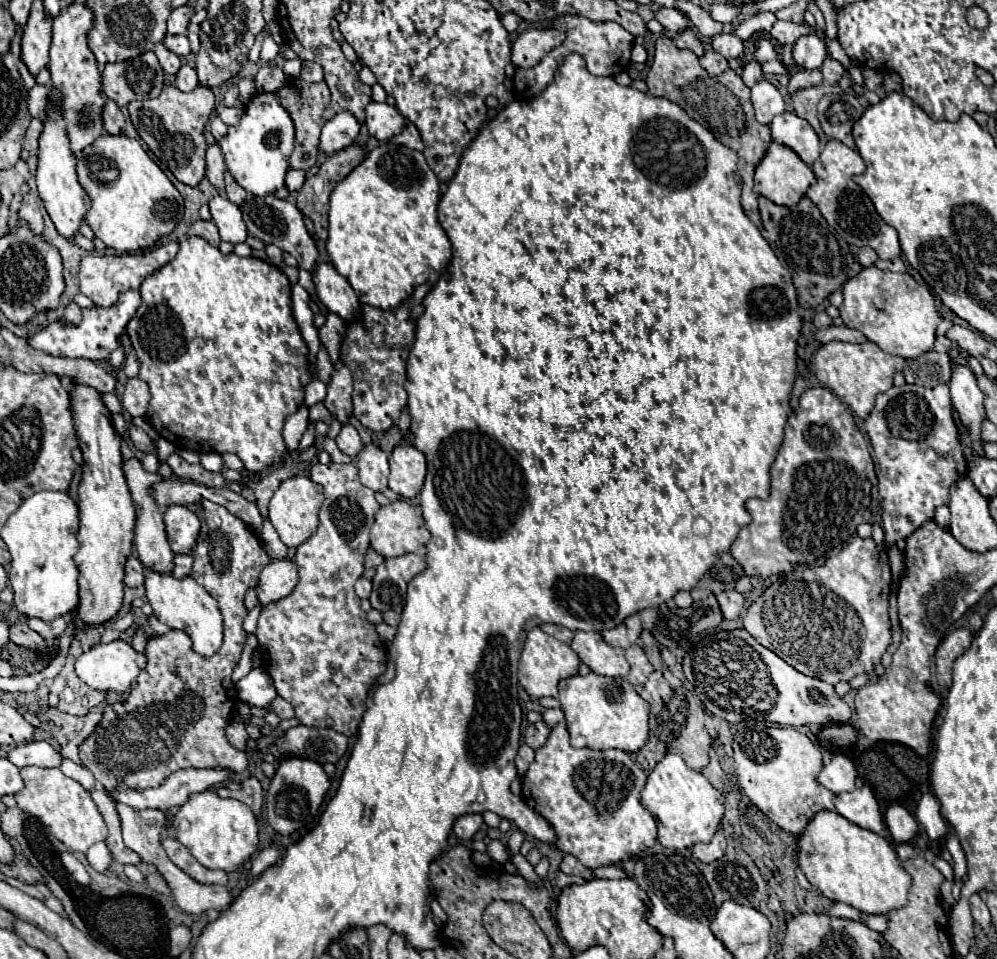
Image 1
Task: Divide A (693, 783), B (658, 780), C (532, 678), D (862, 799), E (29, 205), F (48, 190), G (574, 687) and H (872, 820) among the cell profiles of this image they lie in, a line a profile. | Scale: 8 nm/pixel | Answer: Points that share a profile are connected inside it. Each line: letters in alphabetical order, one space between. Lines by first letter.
A B
C
D H
E
F
G

